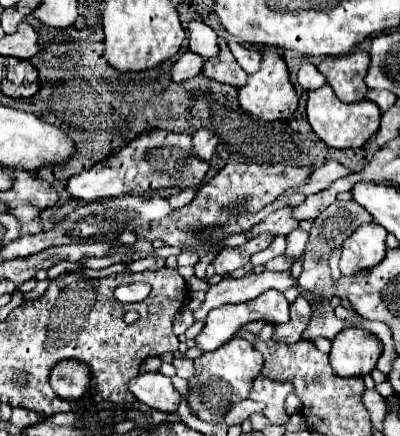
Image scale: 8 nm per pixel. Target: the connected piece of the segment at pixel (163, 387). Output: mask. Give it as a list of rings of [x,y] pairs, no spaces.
[[[161,372],[139,374],[129,382],[129,392],[143,404],[161,410],[161,412],[177,412],[181,394],[173,388],[171,378]]]

